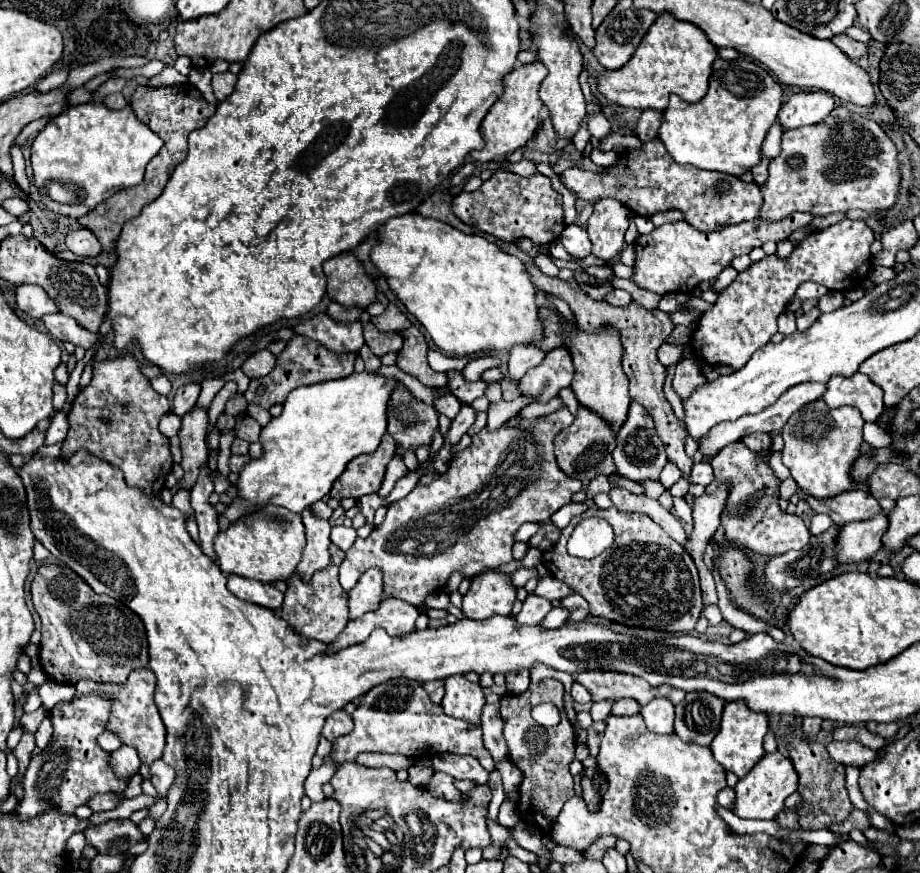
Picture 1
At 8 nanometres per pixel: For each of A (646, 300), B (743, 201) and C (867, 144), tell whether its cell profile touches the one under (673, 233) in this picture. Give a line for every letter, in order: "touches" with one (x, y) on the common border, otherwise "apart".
A: touches (644, 289)
B: touches (718, 229)
C: touches (788, 215)

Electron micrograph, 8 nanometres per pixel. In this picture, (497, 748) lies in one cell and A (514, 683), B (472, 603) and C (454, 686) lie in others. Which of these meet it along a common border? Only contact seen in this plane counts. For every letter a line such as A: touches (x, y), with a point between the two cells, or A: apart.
A: apart
B: apart
C: touches (481, 715)

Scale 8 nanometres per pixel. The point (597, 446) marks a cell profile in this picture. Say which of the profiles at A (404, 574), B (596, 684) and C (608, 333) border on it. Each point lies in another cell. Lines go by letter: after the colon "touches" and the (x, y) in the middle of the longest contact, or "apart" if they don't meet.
A: touches (554, 453)
B: apart
C: touches (599, 415)

